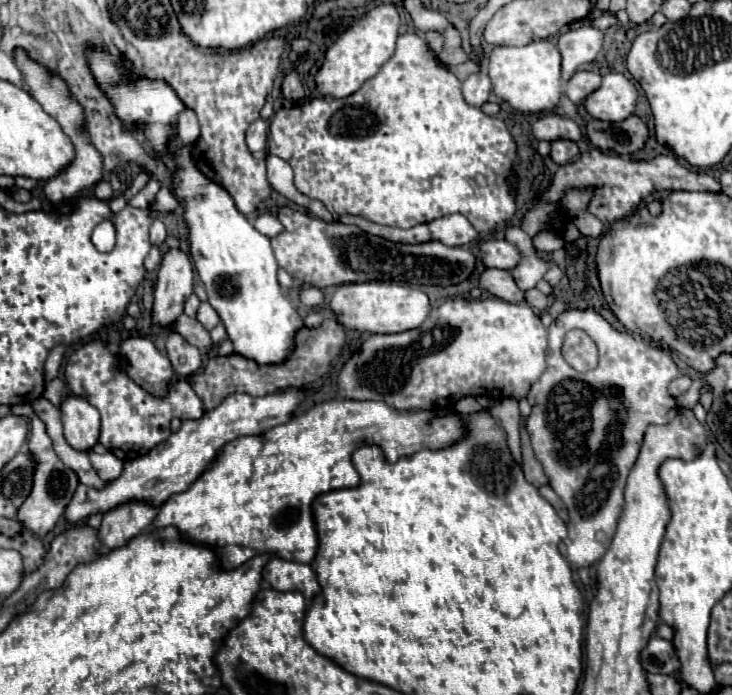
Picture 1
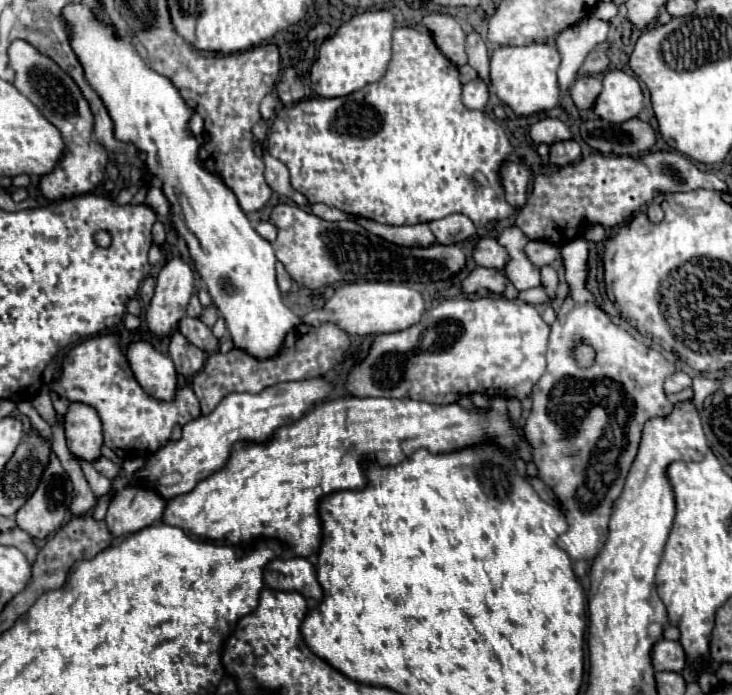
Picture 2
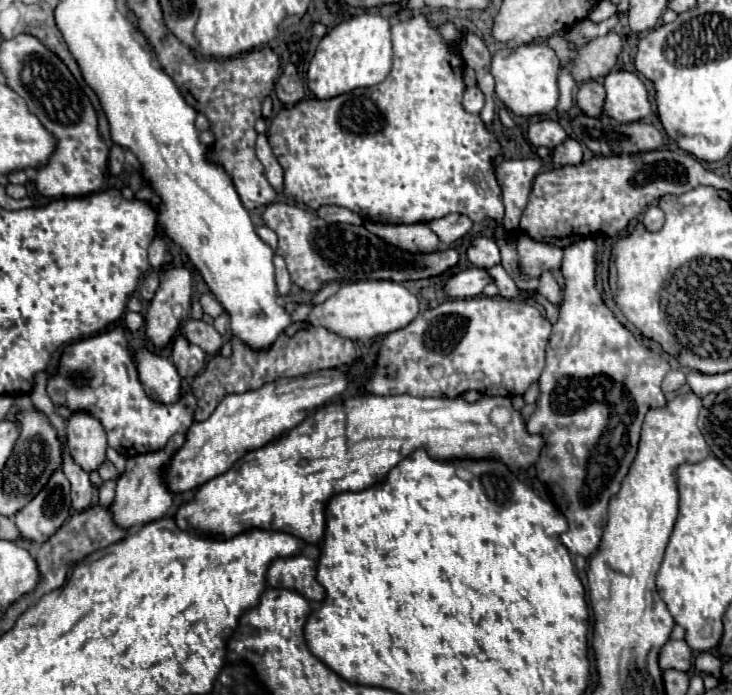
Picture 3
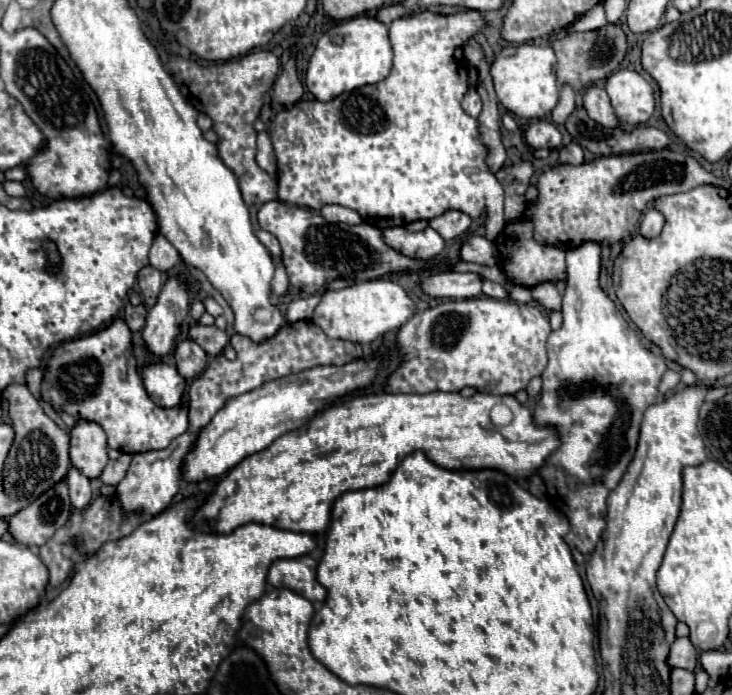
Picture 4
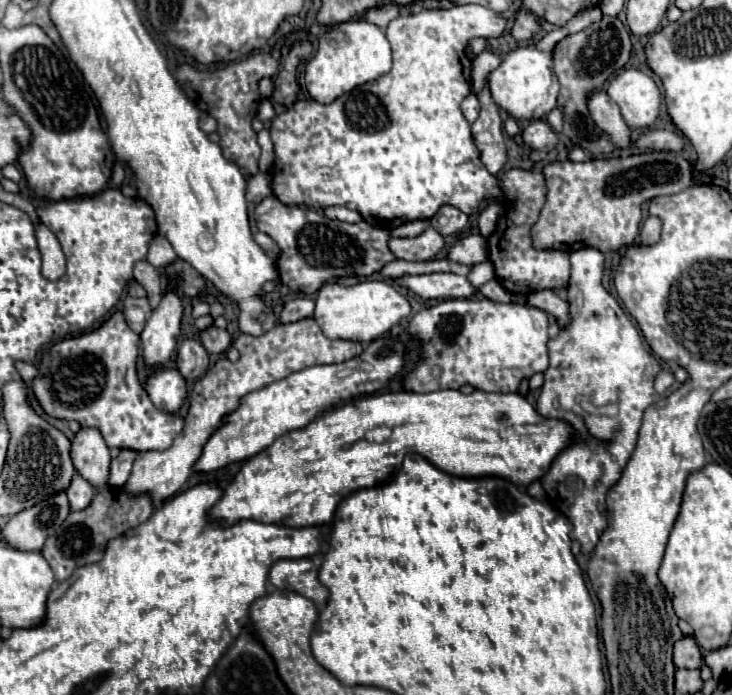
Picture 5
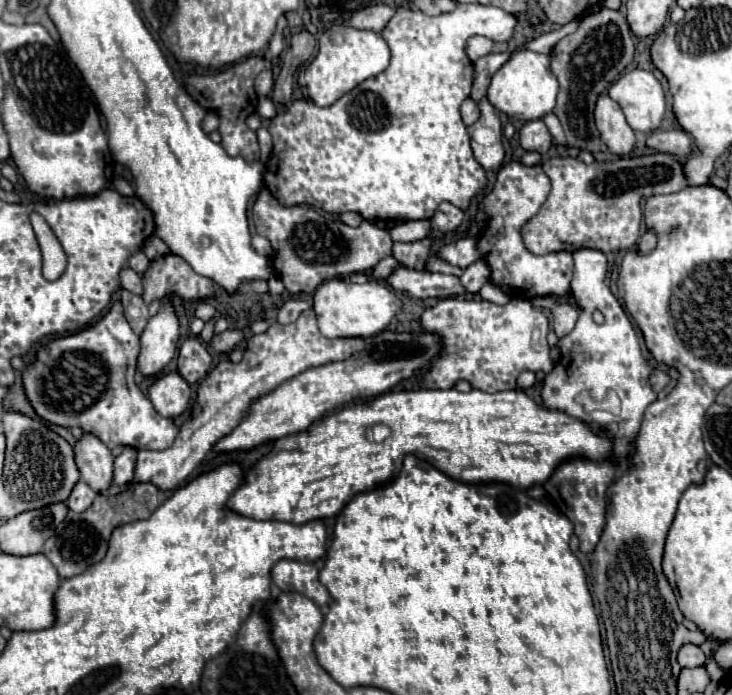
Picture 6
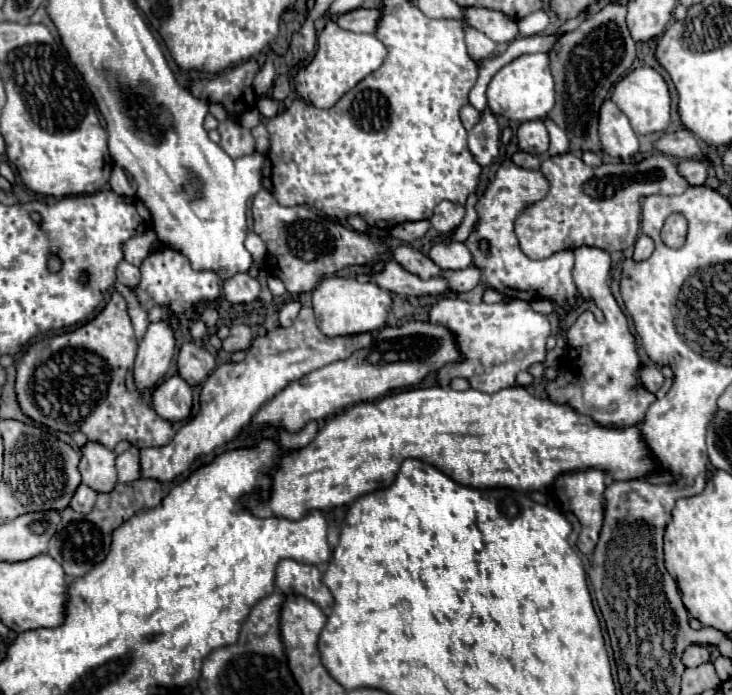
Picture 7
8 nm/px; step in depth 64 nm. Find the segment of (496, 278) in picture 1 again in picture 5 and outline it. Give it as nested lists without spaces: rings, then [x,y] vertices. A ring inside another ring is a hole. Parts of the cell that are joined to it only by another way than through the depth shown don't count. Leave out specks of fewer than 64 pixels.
[[[406,274],[394,282],[416,292],[420,298],[472,298],[476,294],[476,288],[466,280],[466,276],[456,274]]]

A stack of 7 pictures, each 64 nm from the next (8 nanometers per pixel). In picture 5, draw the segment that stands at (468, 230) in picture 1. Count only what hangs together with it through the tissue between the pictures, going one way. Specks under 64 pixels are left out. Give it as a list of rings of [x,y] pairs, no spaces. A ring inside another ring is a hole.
[[[444,206],[444,208],[440,208],[440,214],[444,214],[446,218],[448,218],[448,224],[446,226],[440,226],[436,220],[432,220],[434,222],[434,228],[442,234],[442,236],[448,236],[448,234],[456,234],[456,232],[460,232],[466,224],[468,224],[468,216],[464,214],[464,212],[460,212],[458,208],[452,208],[452,206]]]

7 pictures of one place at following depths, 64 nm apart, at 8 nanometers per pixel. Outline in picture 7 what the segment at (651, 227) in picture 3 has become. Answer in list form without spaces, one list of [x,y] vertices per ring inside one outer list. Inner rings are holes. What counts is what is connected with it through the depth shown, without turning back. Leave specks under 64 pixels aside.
[[[644,234],[638,236],[636,246],[634,246],[634,262],[642,262],[642,260],[650,258],[652,250],[654,250],[654,242],[652,242],[652,238],[648,238],[648,236],[644,236]]]

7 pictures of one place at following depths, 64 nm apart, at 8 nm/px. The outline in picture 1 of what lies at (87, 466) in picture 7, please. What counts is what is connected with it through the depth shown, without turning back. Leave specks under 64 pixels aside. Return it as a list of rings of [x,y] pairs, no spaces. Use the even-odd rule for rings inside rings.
[[[68,396],[62,404],[64,438],[74,450],[90,452],[98,444],[100,436],[100,414],[88,404],[88,400],[78,396]]]

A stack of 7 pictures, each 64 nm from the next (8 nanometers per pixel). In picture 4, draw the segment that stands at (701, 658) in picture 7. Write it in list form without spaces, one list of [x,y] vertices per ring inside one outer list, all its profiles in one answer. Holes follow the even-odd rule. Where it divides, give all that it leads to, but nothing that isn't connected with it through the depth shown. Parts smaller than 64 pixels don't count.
[[[676,638],[676,642],[670,648],[668,664],[672,668],[684,668],[684,670],[694,670],[698,664],[698,650],[690,642],[690,638]]]

